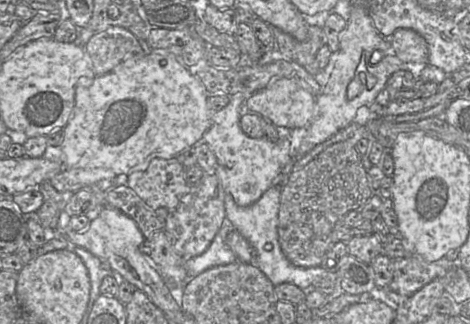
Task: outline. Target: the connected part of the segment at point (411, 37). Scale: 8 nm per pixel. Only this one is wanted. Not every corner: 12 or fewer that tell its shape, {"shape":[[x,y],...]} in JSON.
{"shape":[[397,29],[390,38],[404,63],[427,65],[426,40],[410,29]]}

